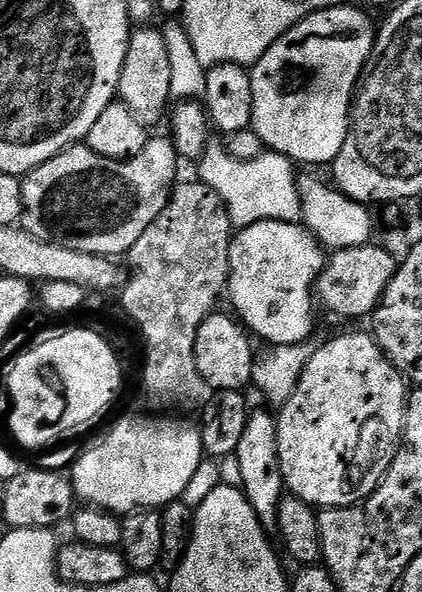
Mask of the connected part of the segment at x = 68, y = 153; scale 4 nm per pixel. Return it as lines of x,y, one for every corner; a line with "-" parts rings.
147,138
144,149
131,159
109,159
100,157
92,148
85,145
65,147
56,157
44,161
36,170
22,179
22,218
21,226
28,233
40,237
40,241
52,241
52,245
64,245
80,253
125,256
140,241
140,236
168,205
170,195
179,182
178,164
180,158
174,148
174,140

